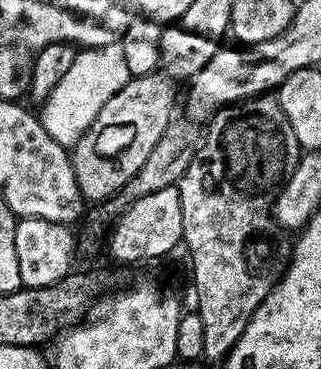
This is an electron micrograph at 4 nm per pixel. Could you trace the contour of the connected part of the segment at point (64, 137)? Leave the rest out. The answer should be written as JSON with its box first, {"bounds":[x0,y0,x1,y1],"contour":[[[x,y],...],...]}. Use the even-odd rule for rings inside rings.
{"bounds":[40,45,131,148],"contour":[[[121,45],[91,46],[77,51],[72,68],[69,69],[60,82],[56,84],[51,94],[41,103],[40,117],[42,127],[60,145],[72,148],[84,136],[84,132],[100,116],[100,108],[128,84],[131,74]]]}

